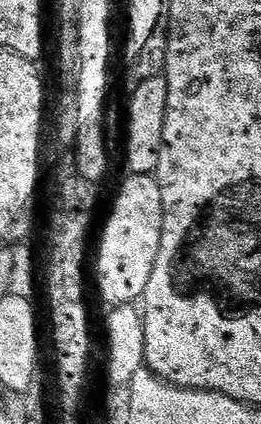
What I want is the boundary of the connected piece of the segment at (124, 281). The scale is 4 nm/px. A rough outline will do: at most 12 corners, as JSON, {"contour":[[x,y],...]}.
{"contour":[[127,176],[95,258],[108,307],[142,299],[163,205],[154,177]]}

